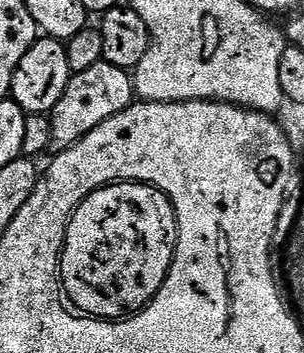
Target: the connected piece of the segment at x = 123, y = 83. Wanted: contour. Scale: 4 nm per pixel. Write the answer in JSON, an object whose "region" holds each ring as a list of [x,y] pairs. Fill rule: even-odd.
{"region":[[[102,61],[99,65],[91,65],[91,69],[83,69],[78,75],[70,74],[69,84],[59,97],[59,105],[49,115],[53,126],[53,147],[57,151],[66,151],[75,145],[91,129],[103,125],[107,117],[115,117],[115,113],[123,113],[123,109],[132,107],[135,102],[135,79],[124,67],[116,67]]]}

